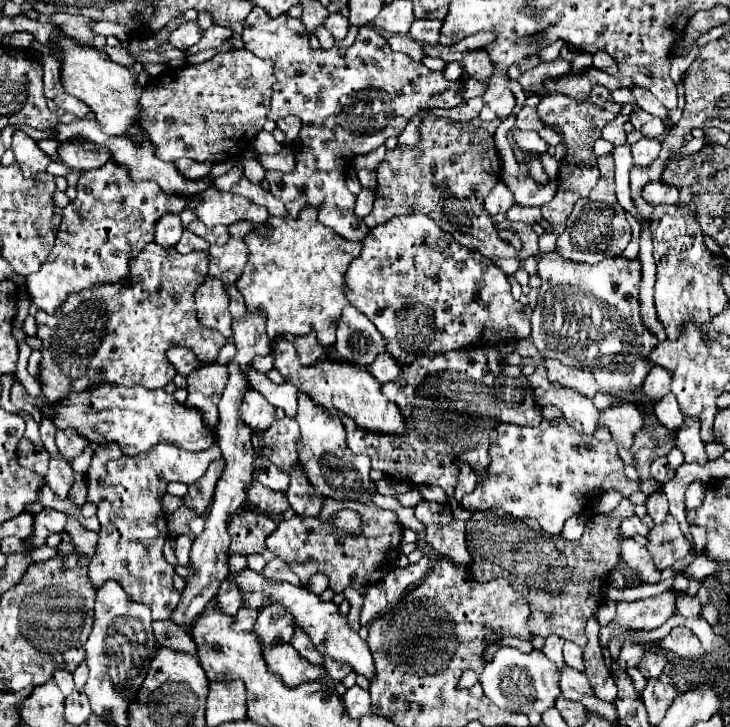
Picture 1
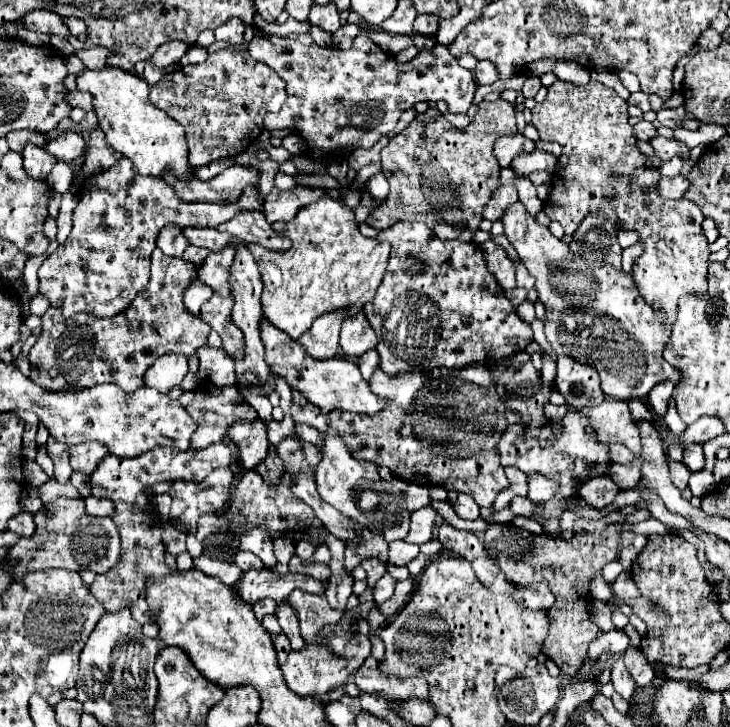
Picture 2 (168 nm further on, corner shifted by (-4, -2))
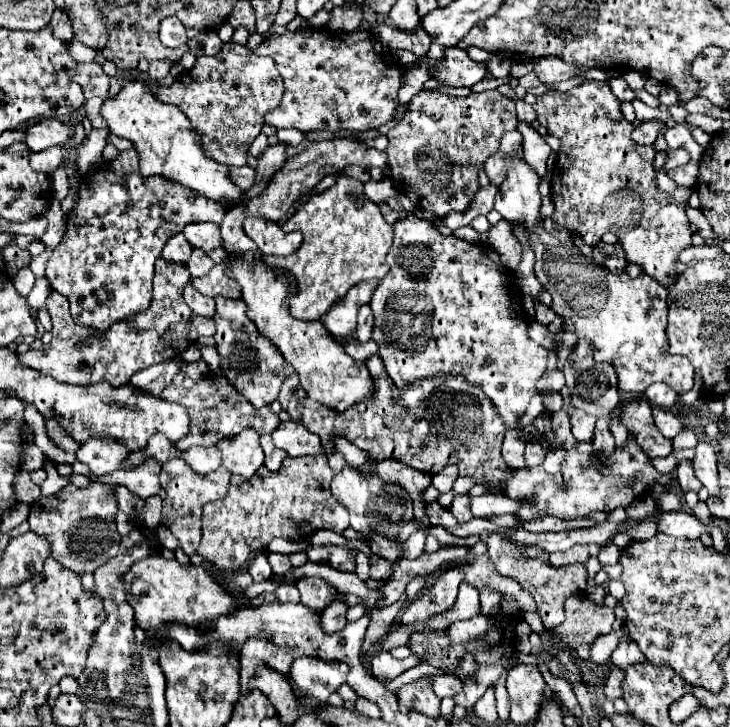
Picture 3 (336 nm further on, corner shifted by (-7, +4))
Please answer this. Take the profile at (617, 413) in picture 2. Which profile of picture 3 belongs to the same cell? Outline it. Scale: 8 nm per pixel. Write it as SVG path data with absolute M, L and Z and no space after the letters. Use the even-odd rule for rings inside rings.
M646 400L630 402L618 416L618 420L628 428L628 432L636 438L640 448L650 458L664 458L672 454L672 440L662 436L652 420L652 408Z

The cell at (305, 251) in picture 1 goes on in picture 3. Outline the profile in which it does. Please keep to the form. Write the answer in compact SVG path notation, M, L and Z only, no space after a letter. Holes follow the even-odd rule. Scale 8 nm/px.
M338 174L334 186L330 186L326 192L322 192L318 196L312 196L306 204L302 204L296 210L296 214L282 224L282 228L300 230L304 234L304 242L294 254L290 254L286 258L266 256L270 266L280 266L280 268L288 270L298 282L298 292L290 298L290 314L294 318L318 320L320 316L328 314L332 302L336 302L336 298L344 296L348 288L352 288L354 284L358 284L362 280L372 280L372 278L382 280L390 270L386 264L386 254L392 246L392 236L394 236L392 226L384 220L378 204L374 204L364 194L364 184L346 174Z

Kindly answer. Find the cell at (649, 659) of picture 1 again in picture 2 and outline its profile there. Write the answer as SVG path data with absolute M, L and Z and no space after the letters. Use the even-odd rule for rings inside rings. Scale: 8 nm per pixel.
M627 648L623 660L625 660L627 670L633 674L637 686L643 688L655 680L655 668L649 664L649 660L645 660L645 656L639 650Z

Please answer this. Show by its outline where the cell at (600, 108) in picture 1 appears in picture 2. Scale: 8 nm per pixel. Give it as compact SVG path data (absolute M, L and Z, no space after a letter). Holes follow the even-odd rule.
M559 80L559 82L555 82L553 86L547 88L547 98L545 98L541 104L537 104L531 112L533 112L533 124L535 124L535 128L539 130L541 140L549 140L549 142L559 142L559 144L563 144L563 154L561 154L561 158L557 160L557 166L555 166L555 172L553 172L553 178L551 178L551 194L549 194L549 200L545 202L545 208L543 208L545 214L547 214L551 220L557 220L557 222L565 228L565 234L573 234L573 232L577 230L579 222L581 222L587 214L595 212L595 210L603 204L603 198L613 196L613 198L615 198L613 206L615 206L617 216L619 216L619 220L621 220L621 230L637 230L639 236L641 236L641 242L645 244L643 256L641 256L641 258L635 262L635 266L633 266L635 284L637 284L641 296L643 296L645 300L649 300L649 304L653 304L653 308L657 308L657 312L663 312L663 314L665 314L665 326L671 328L673 320L677 318L677 304L679 304L679 298L685 296L685 294L705 296L705 292L707 292L709 242L707 242L707 238L705 238L705 234L703 234L703 226L701 226L701 224L703 224L703 218L705 218L703 212L701 212L699 206L693 204L691 200L685 200L685 198L681 198L681 200L663 200L663 198L657 196L655 184L657 184L657 180L661 178L661 174L659 174L659 170L647 170L647 168L645 168L645 156L635 148L635 140L633 140L633 132L631 132L631 124L629 124L629 114L627 114L627 102L621 100L621 98L615 94L615 90L603 86L601 82L595 82L595 80L591 80L591 82L585 84L585 86L575 86L575 84L571 84L571 82Z

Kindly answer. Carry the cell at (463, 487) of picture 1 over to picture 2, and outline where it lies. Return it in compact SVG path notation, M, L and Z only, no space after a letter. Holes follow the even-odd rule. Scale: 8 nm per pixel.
M459 492L457 494L457 502L455 502L455 512L461 516L461 518L469 518L469 520L475 520L479 518L479 506L475 504L473 496L465 494L465 492Z

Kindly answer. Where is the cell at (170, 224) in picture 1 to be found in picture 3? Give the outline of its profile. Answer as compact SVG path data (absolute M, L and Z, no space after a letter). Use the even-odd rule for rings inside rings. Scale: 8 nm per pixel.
M176 234L174 238L170 238L162 250L162 258L168 262L182 262L186 264L190 258L192 246L186 242L184 234Z

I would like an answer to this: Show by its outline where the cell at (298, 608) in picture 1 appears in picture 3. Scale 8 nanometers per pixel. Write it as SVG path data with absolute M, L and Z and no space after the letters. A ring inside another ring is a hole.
M300 578L296 588L300 590L300 602L320 612L336 598L336 592L330 592L334 586L328 586L328 582L322 578Z

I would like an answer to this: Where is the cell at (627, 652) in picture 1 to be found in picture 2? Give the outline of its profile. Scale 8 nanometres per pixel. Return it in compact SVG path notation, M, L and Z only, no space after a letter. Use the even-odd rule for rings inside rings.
M615 660L613 668L611 668L611 684L615 688L615 692L619 692L625 700L629 700L635 692L635 684L633 684L633 676L629 676L629 670L625 670L623 660Z

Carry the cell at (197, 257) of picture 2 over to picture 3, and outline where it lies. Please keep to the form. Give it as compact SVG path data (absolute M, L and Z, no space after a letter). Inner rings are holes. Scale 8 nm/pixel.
M192 250L192 258L190 258L190 262L186 266L188 266L192 276L200 276L202 278L204 274L208 274L212 270L214 262L202 250Z

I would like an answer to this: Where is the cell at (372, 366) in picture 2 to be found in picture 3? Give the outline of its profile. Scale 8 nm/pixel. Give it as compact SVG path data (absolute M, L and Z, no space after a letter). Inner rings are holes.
M352 338L352 340L346 340L346 342L344 342L344 348L346 348L346 352L348 352L354 360L360 360L360 362L364 362L370 354L376 354L376 352L378 352L378 346L374 344L374 340L370 340L370 342L356 342L356 340Z

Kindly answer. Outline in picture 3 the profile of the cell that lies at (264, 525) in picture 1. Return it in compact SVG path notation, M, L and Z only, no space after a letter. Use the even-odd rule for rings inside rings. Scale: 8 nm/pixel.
M270 552L268 554L268 562L270 562L274 574L286 574L292 568L292 564L290 564L290 560L288 560L286 554L274 554L274 552Z

